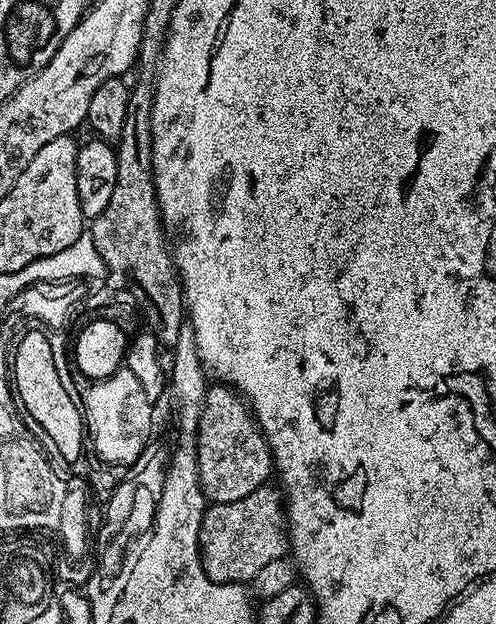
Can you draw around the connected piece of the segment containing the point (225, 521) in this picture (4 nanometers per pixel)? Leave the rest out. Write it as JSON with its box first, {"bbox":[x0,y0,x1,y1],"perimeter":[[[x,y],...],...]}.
{"bbox":[199,484,289,584],"perimeter":[[[268,484],[257,488],[253,492],[249,492],[249,496],[241,496],[241,500],[233,500],[232,502],[217,502],[208,505],[203,511],[203,519],[201,520],[201,528],[199,529],[199,553],[203,560],[205,572],[214,582],[238,582],[240,584],[250,583],[251,579],[257,576],[257,572],[261,572],[261,568],[265,568],[265,564],[270,564],[272,560],[284,557],[289,550],[289,523],[287,520],[287,511],[285,509],[285,498],[278,489],[273,488],[274,485]]]}

